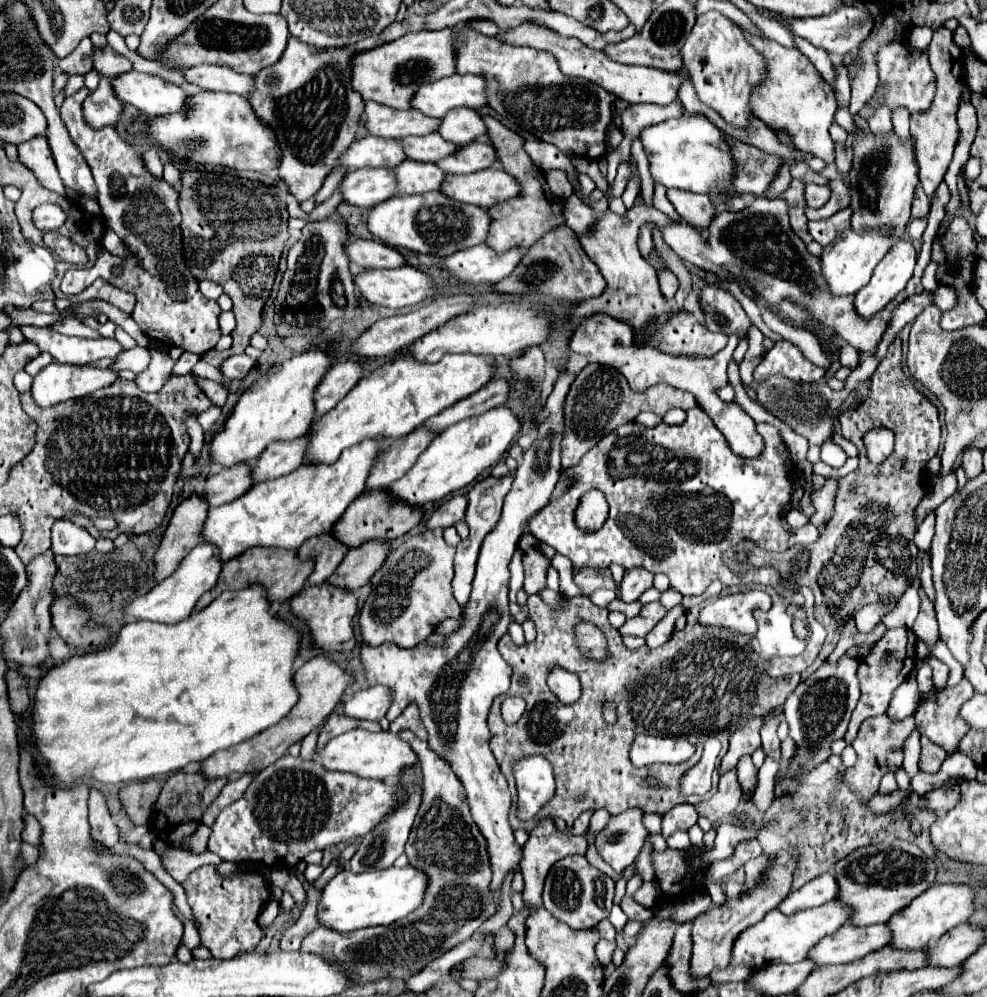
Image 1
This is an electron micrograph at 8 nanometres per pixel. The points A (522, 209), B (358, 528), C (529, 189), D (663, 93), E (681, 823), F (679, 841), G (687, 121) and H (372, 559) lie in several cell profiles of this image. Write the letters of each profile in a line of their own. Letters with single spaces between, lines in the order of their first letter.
A C
B
D
E
F
G
H

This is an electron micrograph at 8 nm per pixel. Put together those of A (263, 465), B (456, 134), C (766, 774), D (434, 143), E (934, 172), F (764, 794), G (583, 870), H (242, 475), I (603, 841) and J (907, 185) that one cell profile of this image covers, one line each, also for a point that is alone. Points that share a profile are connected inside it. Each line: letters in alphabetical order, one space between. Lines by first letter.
A
B
C F
D
E
G
H
I
J

